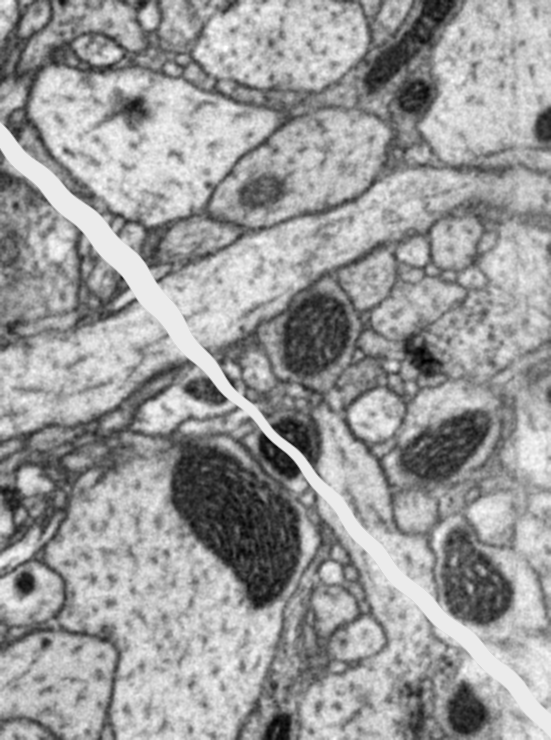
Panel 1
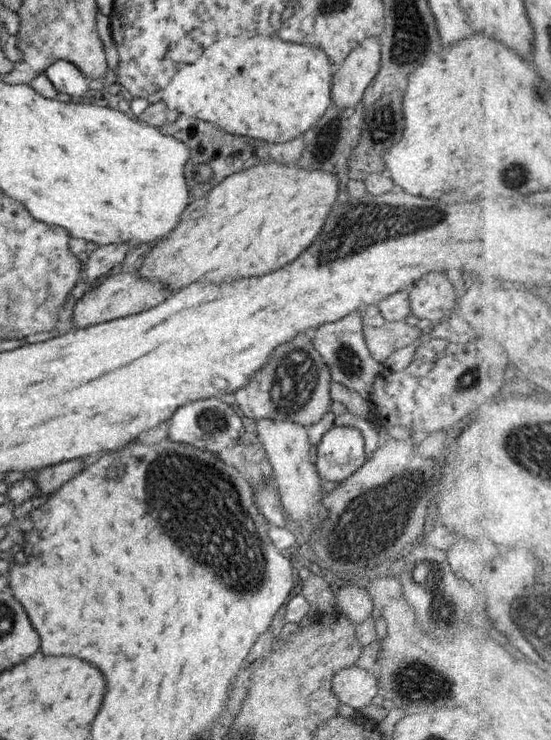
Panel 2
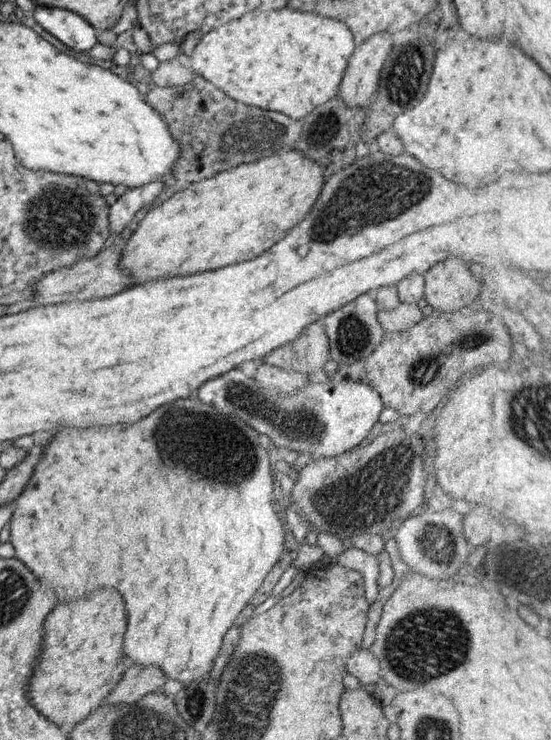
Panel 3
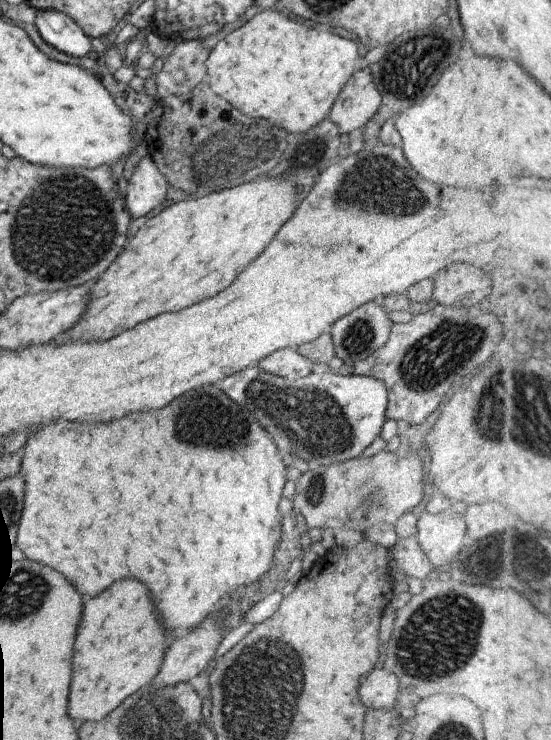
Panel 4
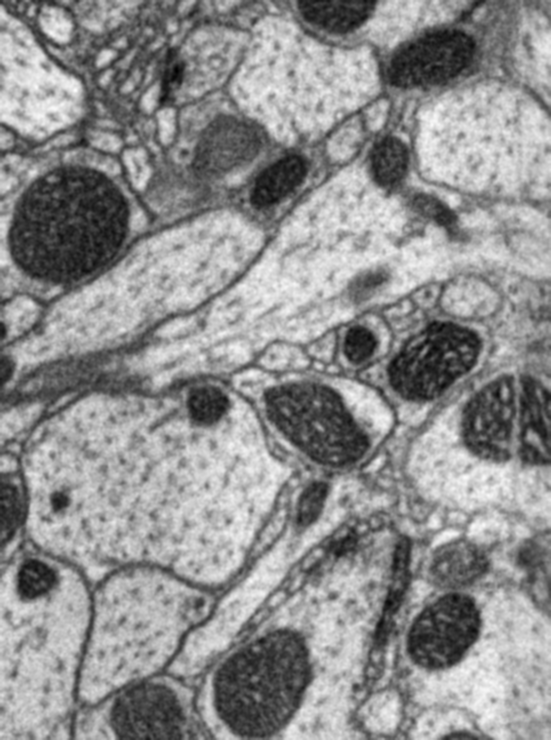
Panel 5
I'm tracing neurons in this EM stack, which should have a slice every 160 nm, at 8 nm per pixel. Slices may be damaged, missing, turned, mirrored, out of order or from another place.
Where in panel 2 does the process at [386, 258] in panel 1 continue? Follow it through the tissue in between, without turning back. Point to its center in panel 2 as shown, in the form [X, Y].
[341, 344]

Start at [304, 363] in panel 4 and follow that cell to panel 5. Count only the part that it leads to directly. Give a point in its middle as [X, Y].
[277, 359]

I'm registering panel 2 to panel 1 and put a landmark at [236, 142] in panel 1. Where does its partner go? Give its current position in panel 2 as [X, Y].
[206, 181]

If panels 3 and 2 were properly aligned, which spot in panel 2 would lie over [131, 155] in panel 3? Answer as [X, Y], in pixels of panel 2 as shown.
[114, 192]

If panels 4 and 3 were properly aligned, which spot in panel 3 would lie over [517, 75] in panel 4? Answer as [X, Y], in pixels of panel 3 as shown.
[514, 79]

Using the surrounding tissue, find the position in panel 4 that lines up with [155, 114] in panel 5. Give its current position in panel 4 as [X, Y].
[142, 114]

